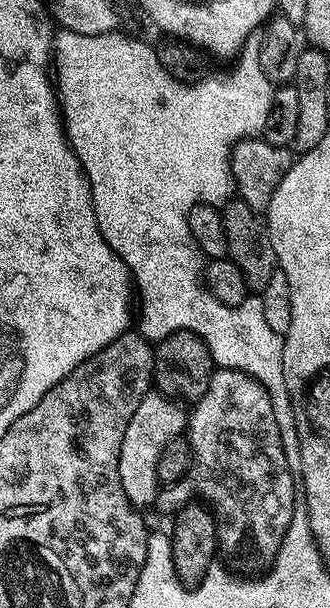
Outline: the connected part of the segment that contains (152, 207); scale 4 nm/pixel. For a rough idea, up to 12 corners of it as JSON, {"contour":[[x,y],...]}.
{"contour":[[121,31],[52,37],[68,146],[140,335],[193,332],[300,451],[284,337],[190,234],[274,85],[251,32],[176,80]]}

